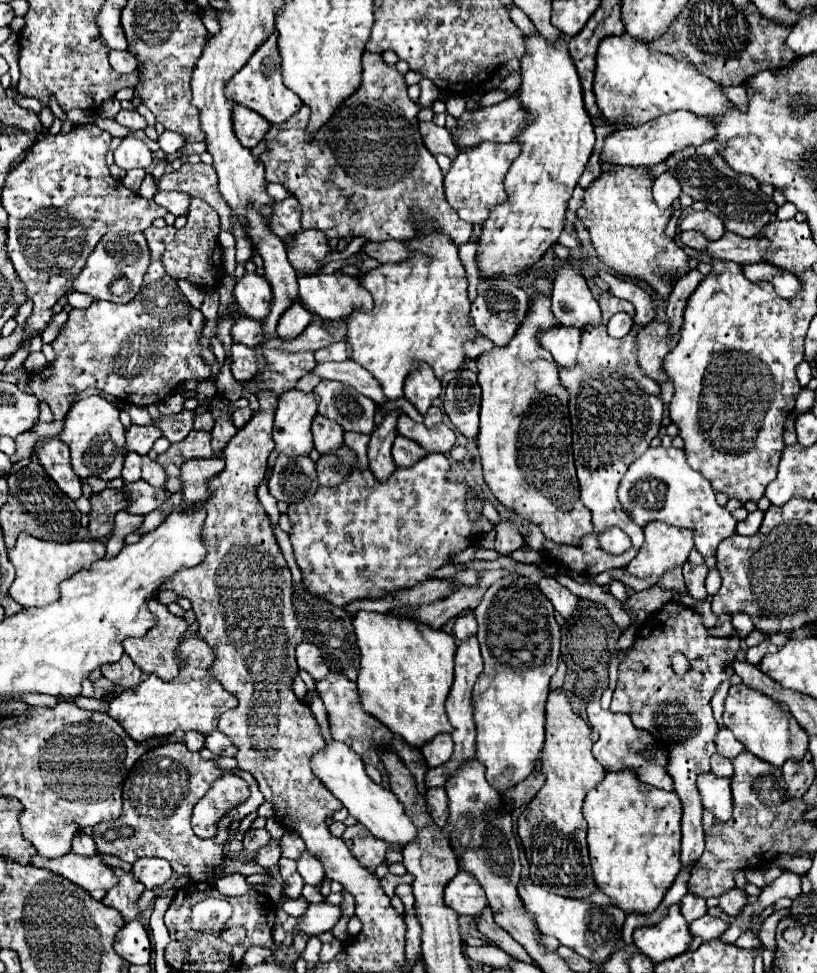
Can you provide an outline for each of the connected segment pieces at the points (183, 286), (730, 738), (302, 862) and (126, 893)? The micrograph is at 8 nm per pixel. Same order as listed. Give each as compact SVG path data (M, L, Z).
M178 281L178 287L180 287L180 291L184 293L184 297L186 297L196 309L202 307L202 301L204 301L202 289L198 289L196 285L192 285L192 283L188 283L188 281Z
M722 727L718 731L718 735L716 735L716 749L718 749L720 755L724 755L728 759L734 759L744 747L742 747L742 743L726 727Z
M304 851L296 859L296 867L298 867L298 873L302 875L304 883L308 883L308 885L318 885L324 879L322 863L318 863L318 859L314 859L314 855L308 855L308 851Z
M114 869L114 873L116 873L116 877L118 877L118 885L112 887L112 889L106 893L106 897L102 899L102 903L104 903L106 907L112 907L112 909L120 911L122 919L128 923L128 921L136 919L138 913L140 913L138 907L136 907L136 903L138 903L138 899L142 897L144 887L142 887L142 883L138 883L138 881L134 879L132 873L124 873L122 869Z

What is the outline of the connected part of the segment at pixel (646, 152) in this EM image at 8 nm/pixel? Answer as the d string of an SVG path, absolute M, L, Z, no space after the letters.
M674 111L666 113L650 123L638 127L624 127L604 141L604 151L600 161L608 161L614 165L628 165L628 167L652 167L668 159L674 151L682 151L682 147L702 145L702 141L714 139L714 123L706 123L706 119L698 119L698 115L690 115L690 111Z

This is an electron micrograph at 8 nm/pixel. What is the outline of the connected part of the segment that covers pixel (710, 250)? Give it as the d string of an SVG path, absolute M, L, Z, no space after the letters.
M726 231L718 241L712 241L706 247L706 255L712 259L726 259L734 263L758 263L764 259L770 241L766 237L740 237Z

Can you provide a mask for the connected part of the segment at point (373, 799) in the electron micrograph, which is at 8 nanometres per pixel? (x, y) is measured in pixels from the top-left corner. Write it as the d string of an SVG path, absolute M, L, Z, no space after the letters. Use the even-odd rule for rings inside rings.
M332 741L332 745L326 745L322 751L316 751L310 759L312 773L320 779L322 785L328 787L330 793L336 795L336 799L348 809L348 813L362 823L374 837L386 841L386 843L398 843L398 845L408 845L416 837L416 827L408 819L402 803L398 803L396 795L380 785L376 785L364 769L362 757L354 753L350 747L344 743Z

